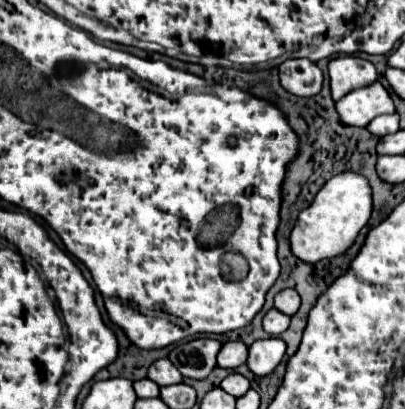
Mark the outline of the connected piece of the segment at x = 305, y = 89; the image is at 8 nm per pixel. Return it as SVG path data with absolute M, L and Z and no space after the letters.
M292 58L280 64L280 84L296 96L314 96L322 88L324 74L308 58Z

